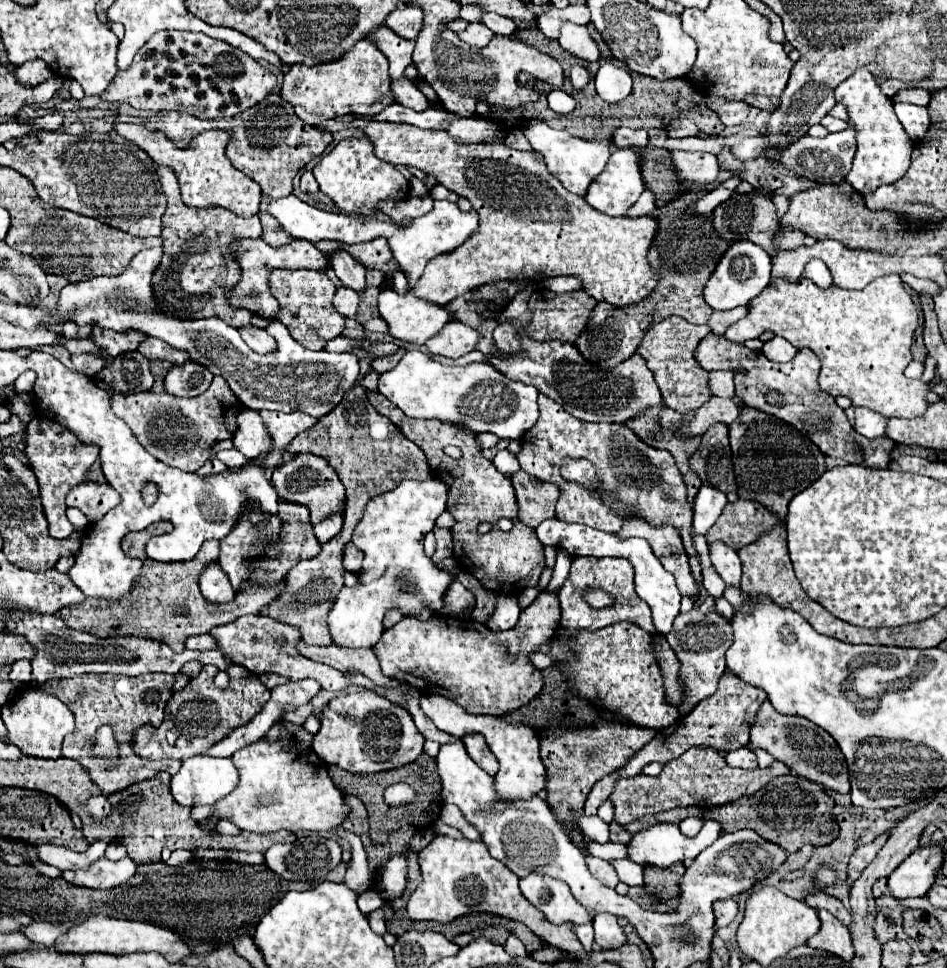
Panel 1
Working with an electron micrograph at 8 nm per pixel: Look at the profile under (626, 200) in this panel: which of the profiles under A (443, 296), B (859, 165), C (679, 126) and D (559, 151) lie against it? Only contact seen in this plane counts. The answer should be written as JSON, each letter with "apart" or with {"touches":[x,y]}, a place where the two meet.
{"A":{"touches":[600,210]},"B":"apart","C":"apart","D":{"touches":[600,172]}}

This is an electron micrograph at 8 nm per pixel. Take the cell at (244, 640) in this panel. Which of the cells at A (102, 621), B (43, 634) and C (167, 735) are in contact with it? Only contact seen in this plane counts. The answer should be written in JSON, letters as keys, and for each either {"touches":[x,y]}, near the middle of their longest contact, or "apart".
{"A":{"touches":[234,620]},"B":{"touches":[223,655]},"C":{"touches":[246,668]}}

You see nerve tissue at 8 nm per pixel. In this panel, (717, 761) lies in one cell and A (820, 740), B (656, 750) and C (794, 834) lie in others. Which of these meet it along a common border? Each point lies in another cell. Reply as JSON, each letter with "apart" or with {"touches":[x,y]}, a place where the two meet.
{"A":{"touches":[785,764]},"B":{"touches":[693,747]},"C":{"touches":[747,795]}}

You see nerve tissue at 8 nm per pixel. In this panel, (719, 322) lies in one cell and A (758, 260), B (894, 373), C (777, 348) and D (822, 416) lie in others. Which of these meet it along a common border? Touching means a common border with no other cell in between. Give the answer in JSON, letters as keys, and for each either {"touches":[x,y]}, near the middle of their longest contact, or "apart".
{"A":{"touches":[731,308]},"B":{"touches":[736,320]},"C":"apart","D":{"touches":[716,334]}}

